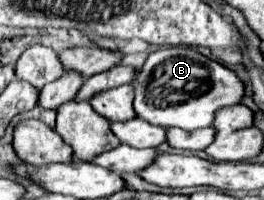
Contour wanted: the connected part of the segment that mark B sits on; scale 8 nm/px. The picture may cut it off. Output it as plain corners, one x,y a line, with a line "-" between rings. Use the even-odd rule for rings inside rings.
165,47
149,55
145,61
143,69
139,71
135,79
135,115
143,121
149,121
151,125
161,125
161,127
179,127
185,131
209,127
213,123
213,115
221,107
237,105
239,99
243,97
243,83
237,79
233,71
223,67
221,63
193,51
191,47

